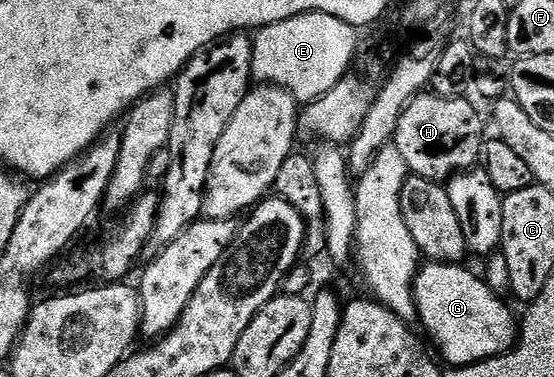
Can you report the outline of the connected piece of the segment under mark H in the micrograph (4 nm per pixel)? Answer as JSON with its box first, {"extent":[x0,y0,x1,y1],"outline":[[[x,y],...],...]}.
{"extent":[393,90,485,182],"outline":[[[424,90],[409,102],[405,114],[401,114],[401,122],[397,122],[393,143],[401,150],[410,175],[446,182],[480,163],[485,143],[483,116],[469,101],[467,98],[441,98]]]}

